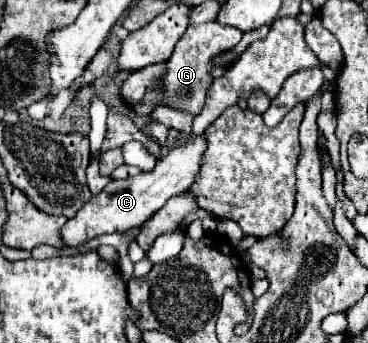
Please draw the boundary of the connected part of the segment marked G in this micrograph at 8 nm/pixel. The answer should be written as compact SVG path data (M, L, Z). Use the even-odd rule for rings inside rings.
M214 21L200 23L198 27L188 27L188 31L176 43L172 57L166 61L166 69L162 75L162 99L160 99L162 103L160 105L176 109L176 111L186 111L192 117L196 117L202 111L206 93L214 81L214 77L210 75L214 67L214 59L220 53L230 51L240 39L242 39L242 33L234 31L234 27L222 27L220 23L214 23Z

